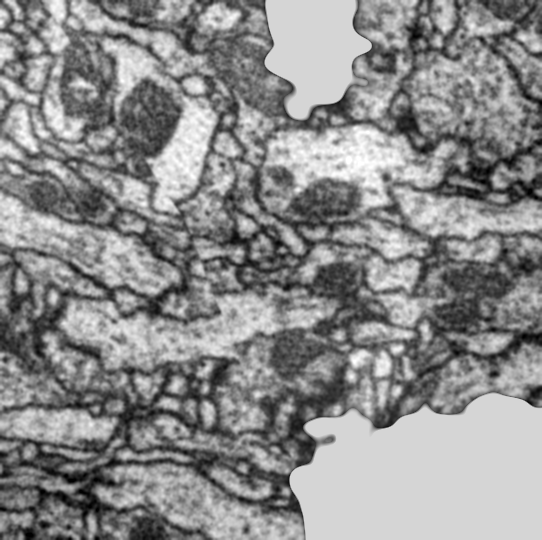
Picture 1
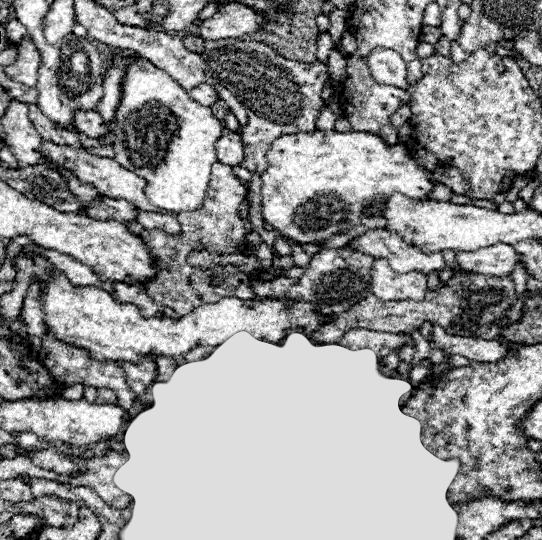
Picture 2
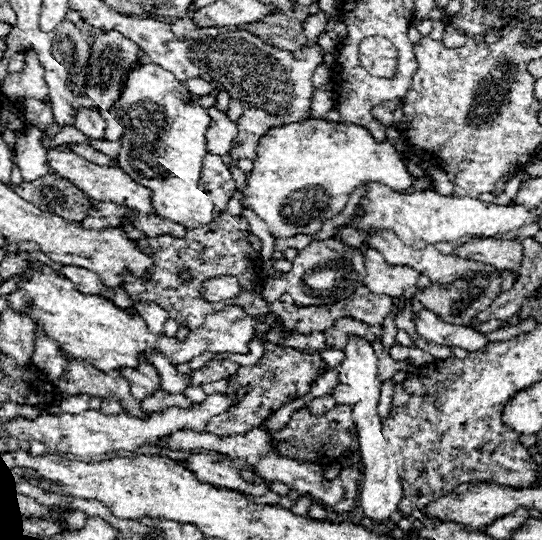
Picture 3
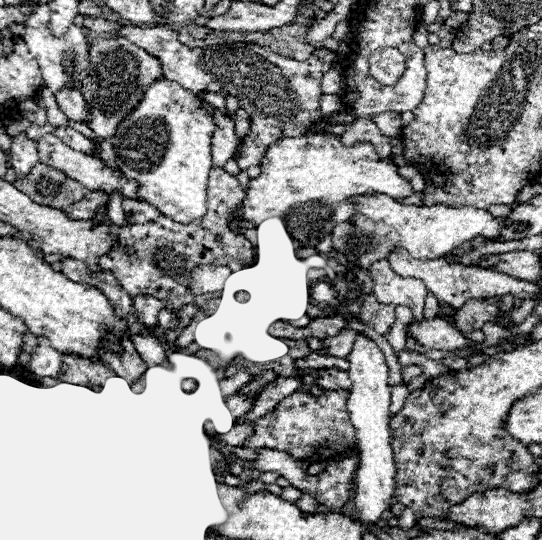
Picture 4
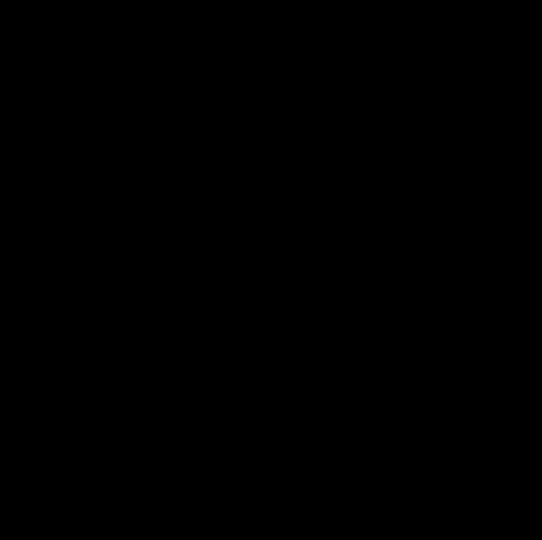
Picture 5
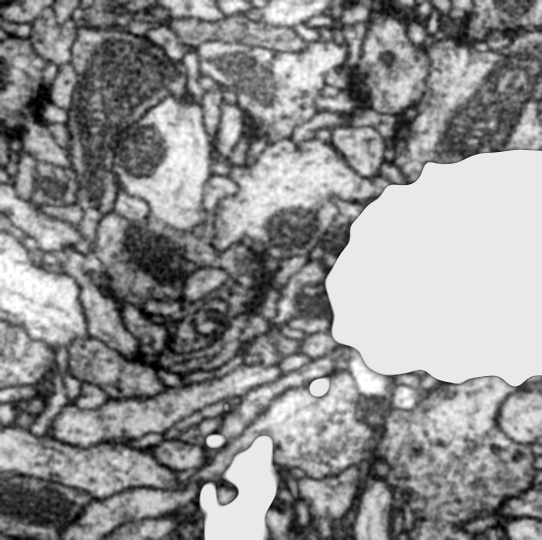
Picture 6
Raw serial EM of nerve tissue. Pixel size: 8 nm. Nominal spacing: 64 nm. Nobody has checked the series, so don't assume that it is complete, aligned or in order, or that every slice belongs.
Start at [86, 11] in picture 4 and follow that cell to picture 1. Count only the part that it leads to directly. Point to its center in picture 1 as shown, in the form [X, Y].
[273, 90]

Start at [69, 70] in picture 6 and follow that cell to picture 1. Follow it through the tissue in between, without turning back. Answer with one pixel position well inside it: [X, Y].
[100, 141]

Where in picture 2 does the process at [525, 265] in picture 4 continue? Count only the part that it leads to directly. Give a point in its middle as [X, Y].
[500, 260]

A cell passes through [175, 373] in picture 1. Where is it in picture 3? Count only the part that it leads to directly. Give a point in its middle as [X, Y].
[174, 383]

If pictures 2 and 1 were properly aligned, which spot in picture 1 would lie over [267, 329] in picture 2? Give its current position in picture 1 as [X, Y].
[262, 320]

